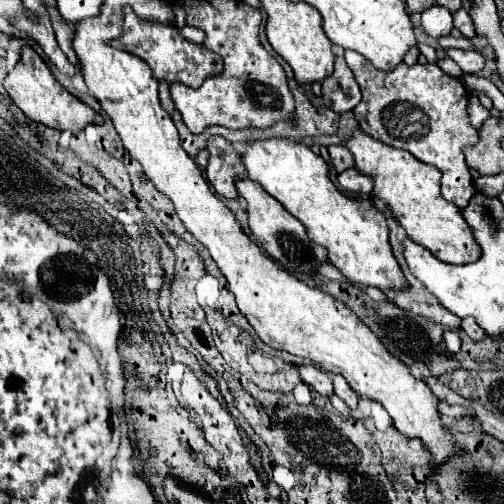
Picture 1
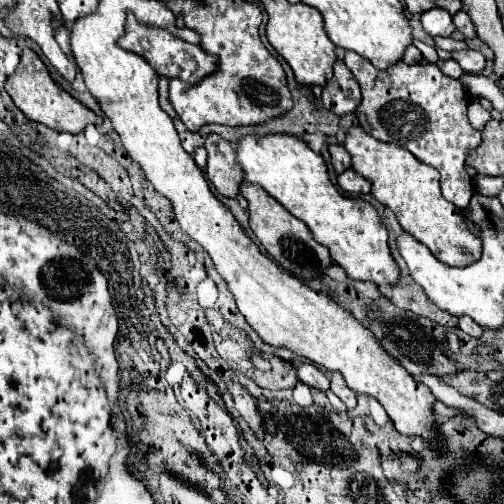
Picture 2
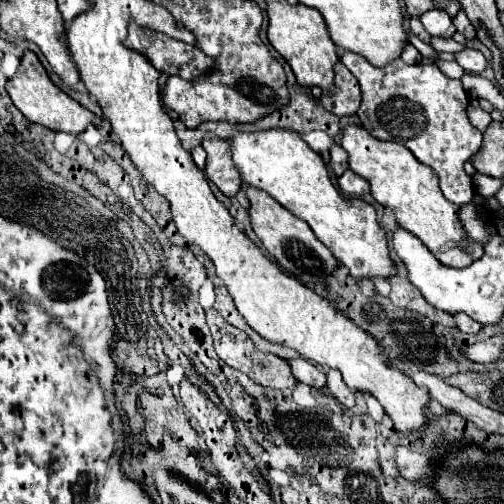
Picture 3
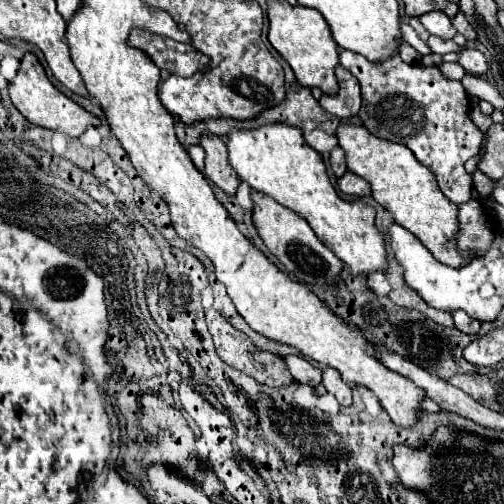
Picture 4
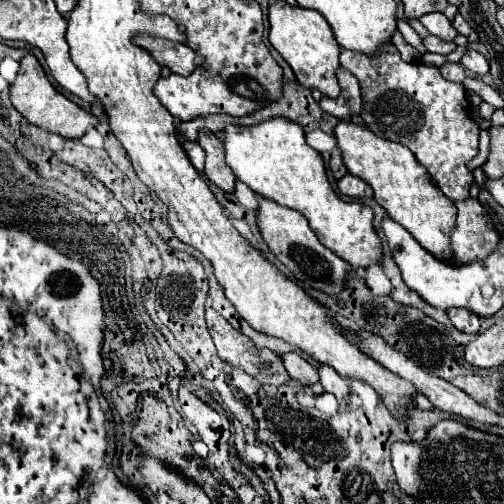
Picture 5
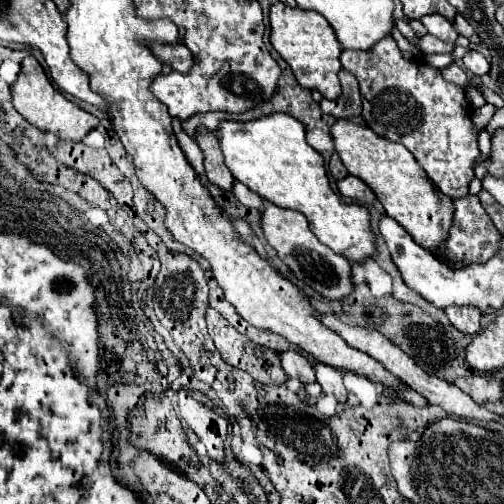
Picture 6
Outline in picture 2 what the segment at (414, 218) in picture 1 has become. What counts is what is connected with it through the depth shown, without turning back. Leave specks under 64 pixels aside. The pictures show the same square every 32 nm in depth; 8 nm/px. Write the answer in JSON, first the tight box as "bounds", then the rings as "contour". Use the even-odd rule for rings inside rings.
{"bounds":[344,126,480,266],"contour":[[[354,126],[348,132],[344,148],[352,156],[352,168],[372,182],[372,196],[388,206],[396,214],[400,226],[424,244],[440,262],[448,266],[468,266],[480,258],[480,240],[470,232],[462,218],[462,210],[442,198],[438,182],[440,174],[436,168],[422,164],[408,150],[396,144],[378,142],[360,126]]]}

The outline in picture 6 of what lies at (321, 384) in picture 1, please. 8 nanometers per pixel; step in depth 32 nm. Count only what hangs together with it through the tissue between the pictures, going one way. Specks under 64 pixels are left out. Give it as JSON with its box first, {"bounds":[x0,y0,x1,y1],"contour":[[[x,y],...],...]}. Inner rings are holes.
{"bounds":[280,352,316,384],"contour":[[[282,352],[280,354],[282,360],[282,368],[290,378],[298,378],[302,384],[312,384],[316,382],[316,374],[312,364],[298,352]]]}

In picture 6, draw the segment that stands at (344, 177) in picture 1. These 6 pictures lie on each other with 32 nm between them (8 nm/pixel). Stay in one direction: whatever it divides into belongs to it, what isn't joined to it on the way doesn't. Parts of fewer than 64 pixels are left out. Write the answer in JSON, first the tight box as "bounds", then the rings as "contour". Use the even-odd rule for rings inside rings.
{"bounds":[338,176,376,204],"contour":[[[346,176],[338,182],[338,190],[342,196],[346,198],[352,198],[356,202],[362,202],[362,204],[374,204],[376,198],[374,198],[374,192],[370,190],[368,184],[364,184],[360,178],[356,176]]]}

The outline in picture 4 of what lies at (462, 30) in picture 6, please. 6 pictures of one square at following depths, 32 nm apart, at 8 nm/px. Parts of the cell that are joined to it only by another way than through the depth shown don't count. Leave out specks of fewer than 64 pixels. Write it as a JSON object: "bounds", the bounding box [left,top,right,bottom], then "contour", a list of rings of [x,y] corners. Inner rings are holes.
{"bounds":[452,12,476,40],"contour":[[[458,12],[458,14],[452,18],[452,24],[454,24],[454,28],[456,28],[460,34],[464,34],[468,40],[476,40],[476,32],[474,32],[474,28],[468,24],[468,20],[466,20],[466,16],[464,16],[462,12]]]}

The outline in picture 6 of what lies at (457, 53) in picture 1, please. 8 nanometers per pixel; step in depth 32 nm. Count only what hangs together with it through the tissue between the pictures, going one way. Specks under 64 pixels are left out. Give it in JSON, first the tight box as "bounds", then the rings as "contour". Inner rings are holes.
{"bounds":[462,50,490,76],"contour":[[[468,50],[466,56],[462,58],[462,62],[464,62],[464,66],[466,66],[472,74],[476,74],[476,76],[484,76],[484,74],[488,74],[488,70],[490,70],[490,64],[486,62],[486,58],[484,58],[480,52],[474,52],[474,50]]]}

